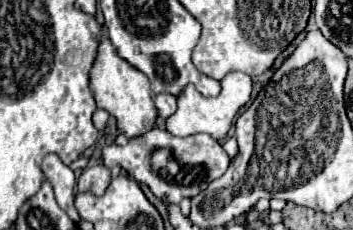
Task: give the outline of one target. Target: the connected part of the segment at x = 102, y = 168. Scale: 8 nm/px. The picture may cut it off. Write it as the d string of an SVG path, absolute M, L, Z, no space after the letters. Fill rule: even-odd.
M95 164L95 166L87 166L81 172L81 176L77 180L77 188L79 188L79 192L103 194L109 180L111 180L111 170L105 164Z

